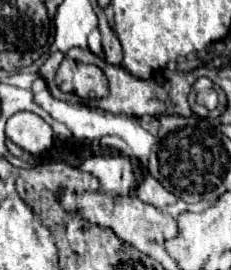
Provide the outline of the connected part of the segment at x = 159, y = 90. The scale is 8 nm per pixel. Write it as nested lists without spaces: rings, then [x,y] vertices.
[[[72,48],[72,50],[68,50],[68,52],[52,52],[52,54],[46,58],[46,62],[42,64],[42,68],[40,68],[40,74],[42,74],[42,78],[46,80],[48,90],[50,90],[52,94],[60,92],[60,90],[56,88],[56,84],[54,84],[54,74],[56,74],[58,64],[60,64],[66,56],[68,56],[68,58],[76,58],[76,60],[80,60],[80,62],[84,62],[84,64],[96,64],[96,66],[106,74],[106,78],[108,78],[108,82],[110,82],[110,94],[98,102],[98,106],[100,106],[102,110],[106,110],[106,112],[126,114],[126,116],[144,116],[144,114],[150,114],[150,116],[192,116],[192,110],[190,110],[186,98],[188,98],[188,92],[190,92],[194,80],[196,80],[198,76],[202,76],[200,70],[198,70],[198,72],[186,72],[186,74],[184,74],[184,72],[164,70],[162,74],[158,74],[158,76],[154,76],[154,78],[138,80],[138,78],[134,78],[130,72],[126,72],[122,66],[106,64],[102,58],[94,56],[90,50]]]

